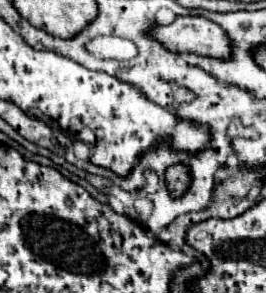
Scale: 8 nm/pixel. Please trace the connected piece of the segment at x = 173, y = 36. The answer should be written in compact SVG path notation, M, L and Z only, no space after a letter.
M178 16L168 26L156 26L152 40L174 54L192 52L212 58L226 58L230 54L230 42L222 28L202 16Z

